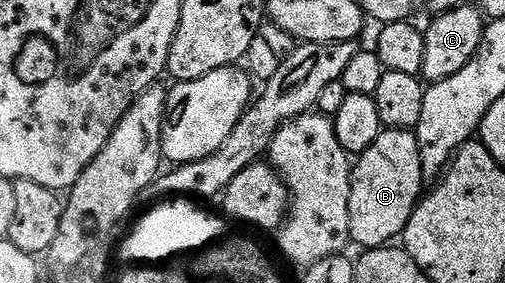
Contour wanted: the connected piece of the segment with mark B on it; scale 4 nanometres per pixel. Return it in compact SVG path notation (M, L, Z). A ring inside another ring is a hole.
M389 128L358 157L351 173L349 230L352 241L359 243L360 249L382 248L402 237L425 192L423 156L424 149L420 148L414 131Z

